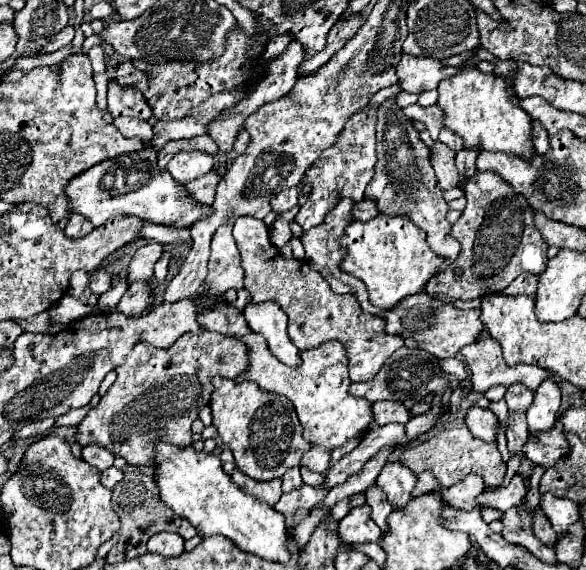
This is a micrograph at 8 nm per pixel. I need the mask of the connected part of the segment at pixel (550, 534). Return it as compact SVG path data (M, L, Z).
M540 508L534 510L534 520L532 520L532 522L534 522L534 530L532 530L534 536L536 536L540 542L544 542L548 548L554 548L558 534L552 530L548 518L544 516L544 512L542 512Z

